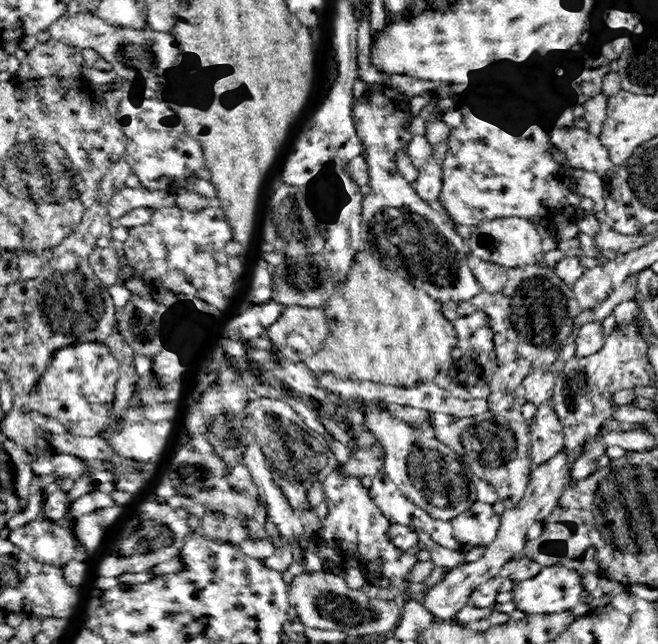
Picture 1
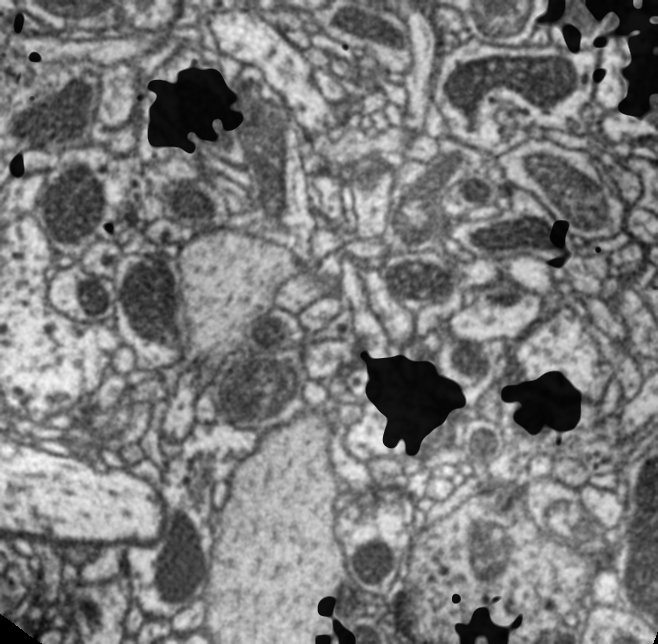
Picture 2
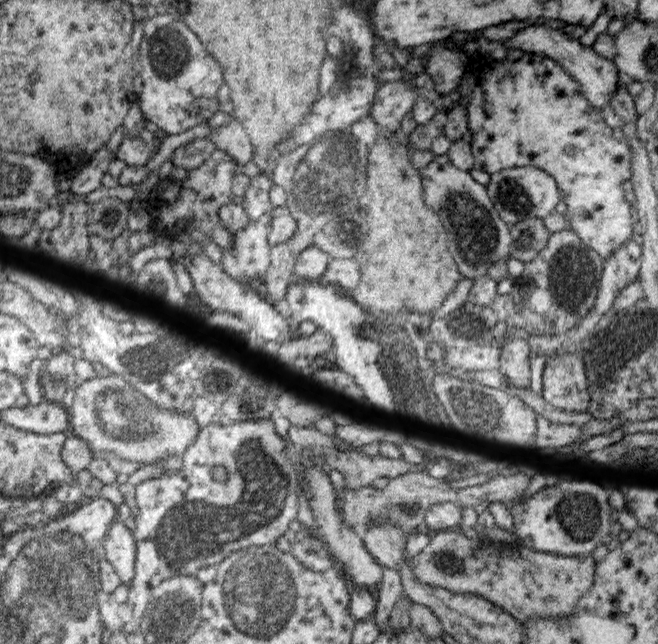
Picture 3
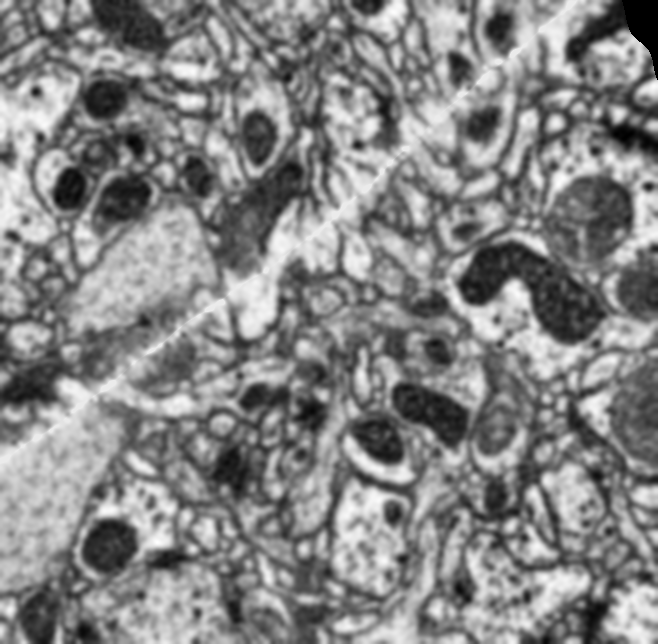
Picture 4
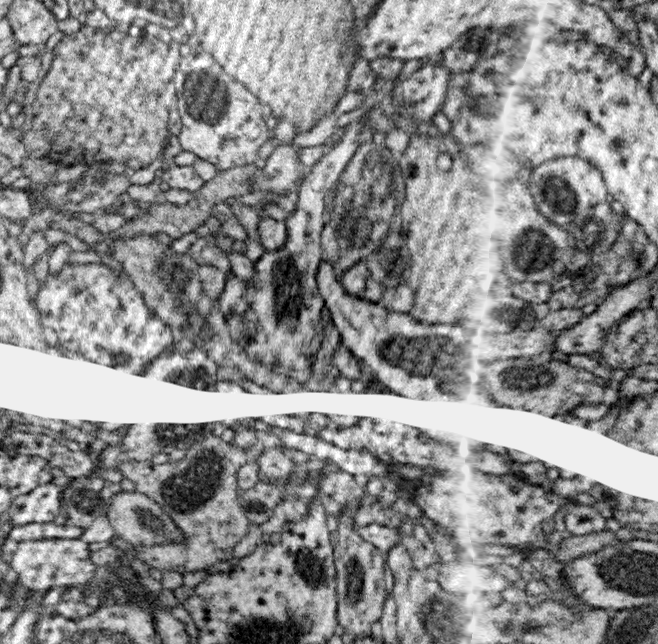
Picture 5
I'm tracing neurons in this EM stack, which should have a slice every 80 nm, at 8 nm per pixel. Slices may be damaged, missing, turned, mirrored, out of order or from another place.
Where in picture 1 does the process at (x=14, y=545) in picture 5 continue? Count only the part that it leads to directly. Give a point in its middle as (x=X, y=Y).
(x=0, y=575)

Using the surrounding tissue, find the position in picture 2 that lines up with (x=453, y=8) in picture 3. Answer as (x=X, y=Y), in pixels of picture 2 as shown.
(x=99, y=493)

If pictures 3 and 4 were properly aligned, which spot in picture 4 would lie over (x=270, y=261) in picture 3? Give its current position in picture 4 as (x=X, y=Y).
(x=241, y=362)

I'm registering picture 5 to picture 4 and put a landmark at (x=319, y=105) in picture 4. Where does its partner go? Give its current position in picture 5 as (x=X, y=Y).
(x=536, y=484)

